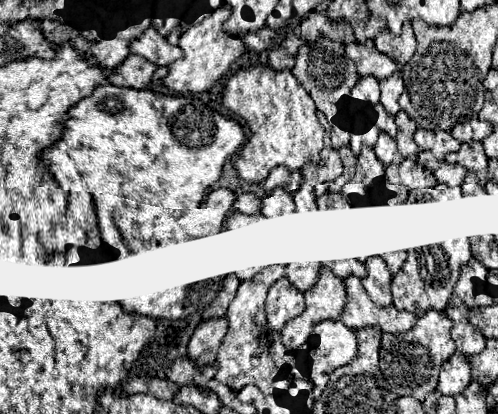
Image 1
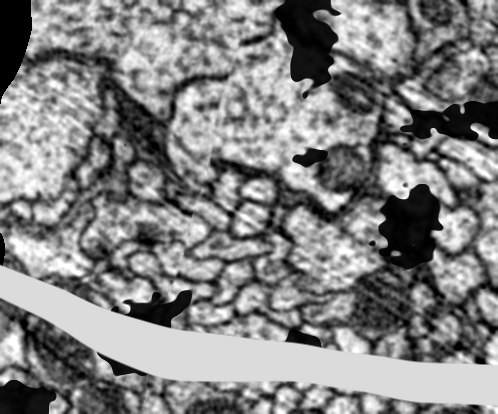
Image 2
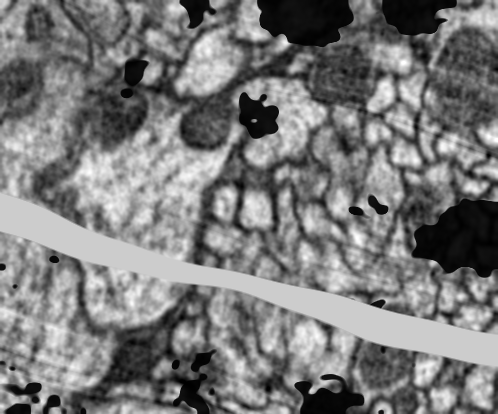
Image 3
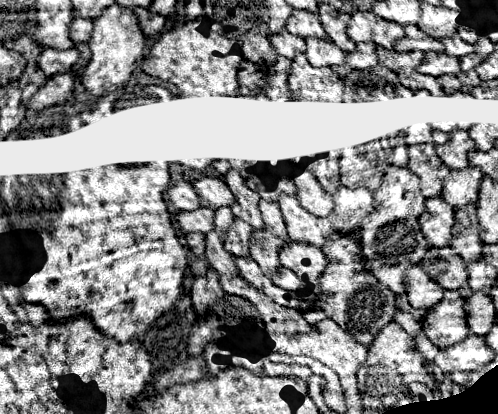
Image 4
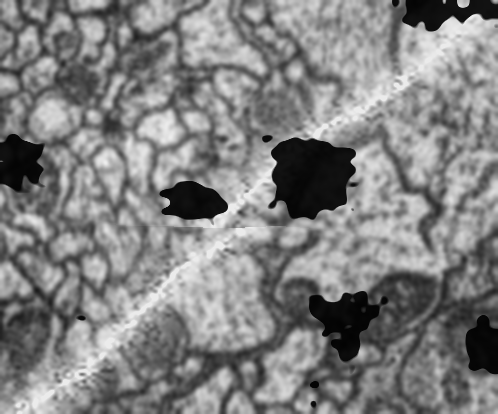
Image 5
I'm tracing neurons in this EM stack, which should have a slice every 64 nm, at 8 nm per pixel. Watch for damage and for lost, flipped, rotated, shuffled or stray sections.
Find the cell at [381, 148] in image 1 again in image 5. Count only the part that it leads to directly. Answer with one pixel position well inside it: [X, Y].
[94, 268]

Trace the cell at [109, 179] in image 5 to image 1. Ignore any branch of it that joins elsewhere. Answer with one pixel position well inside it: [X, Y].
[377, 285]

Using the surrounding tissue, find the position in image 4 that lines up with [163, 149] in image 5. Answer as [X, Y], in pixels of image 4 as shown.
[281, 236]

